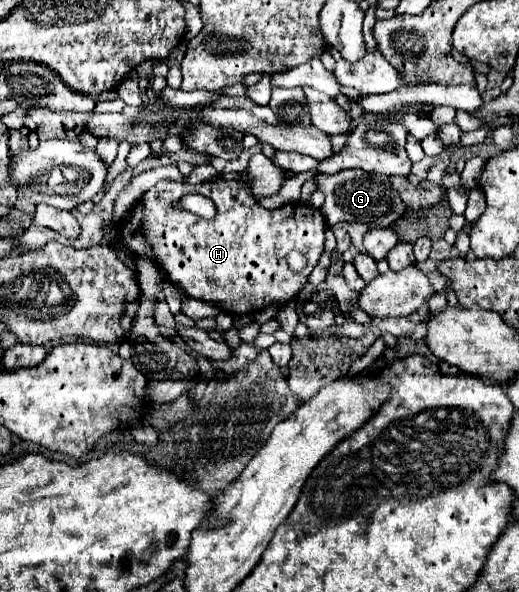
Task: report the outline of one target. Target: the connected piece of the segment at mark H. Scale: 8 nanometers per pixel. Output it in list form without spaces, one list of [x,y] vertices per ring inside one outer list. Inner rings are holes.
[[[162,180],[148,192],[144,192],[142,200],[134,204],[128,214],[128,222],[120,228],[120,242],[134,256],[146,256],[154,260],[162,272],[166,272],[176,286],[180,286],[188,296],[202,302],[216,302],[224,312],[232,316],[254,314],[268,306],[280,304],[280,310],[302,290],[308,282],[310,272],[318,264],[324,252],[324,228],[326,220],[320,210],[314,212],[310,204],[294,202],[284,204],[276,210],[266,210],[252,196],[248,186],[238,182],[222,182],[224,186],[216,188],[216,218],[204,220],[186,210],[176,210],[172,204],[182,198],[186,192],[192,192],[194,186]],[[290,250],[300,250],[308,258],[308,266],[304,272],[294,274],[286,264],[286,254]]]

